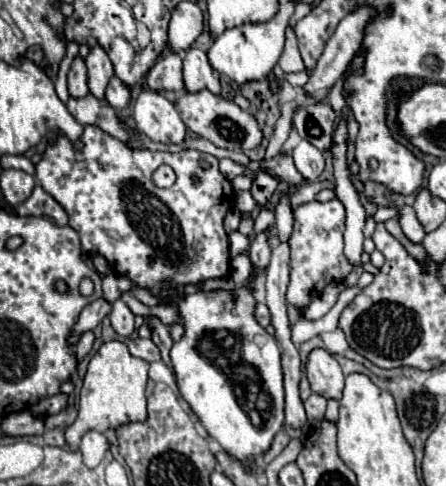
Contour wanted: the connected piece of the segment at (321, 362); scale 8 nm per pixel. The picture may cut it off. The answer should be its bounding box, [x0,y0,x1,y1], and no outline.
[306,349,344,399]

